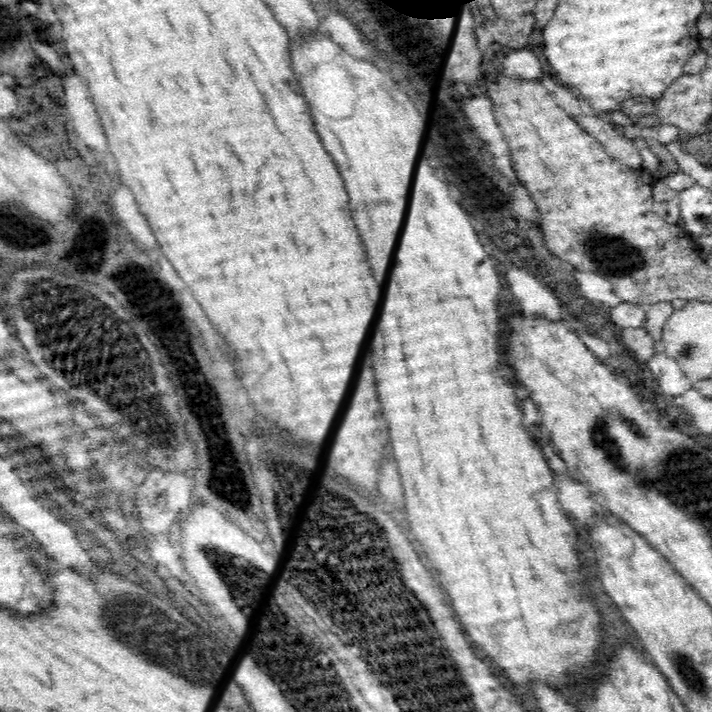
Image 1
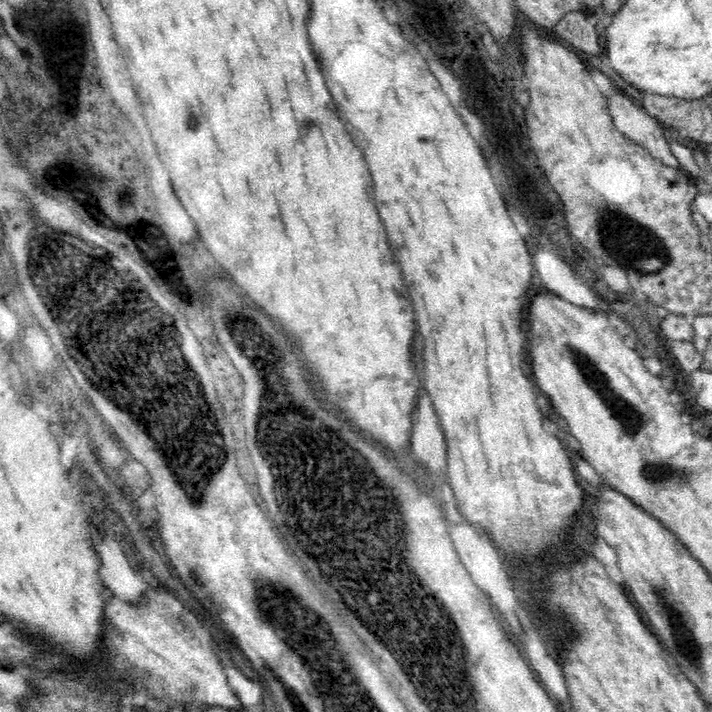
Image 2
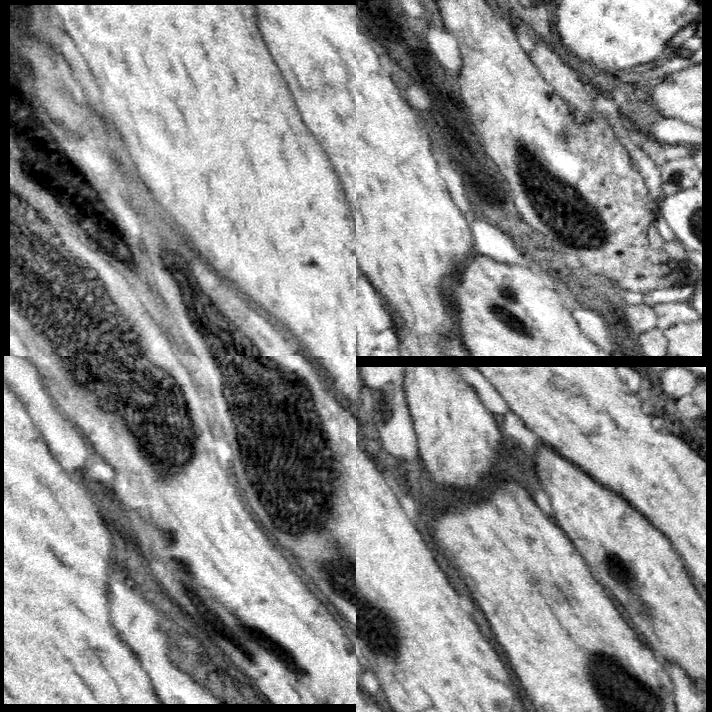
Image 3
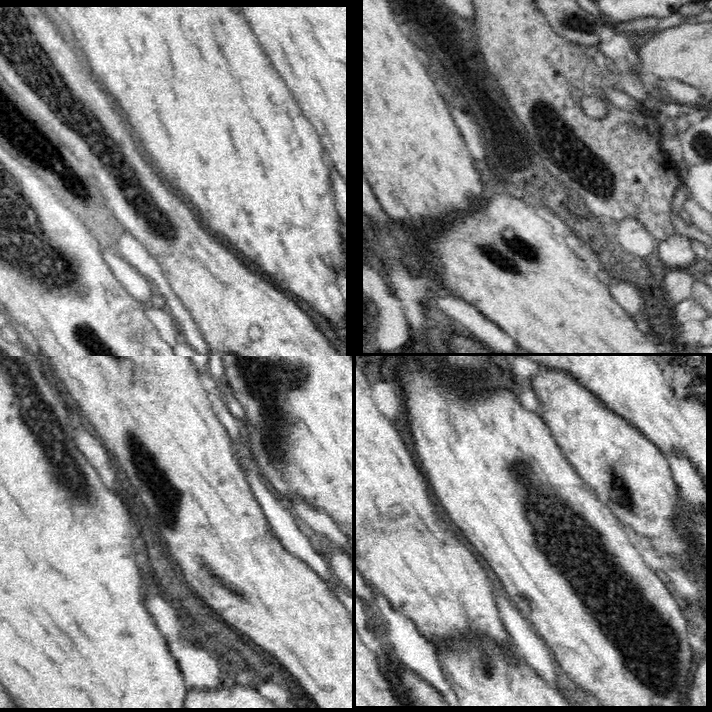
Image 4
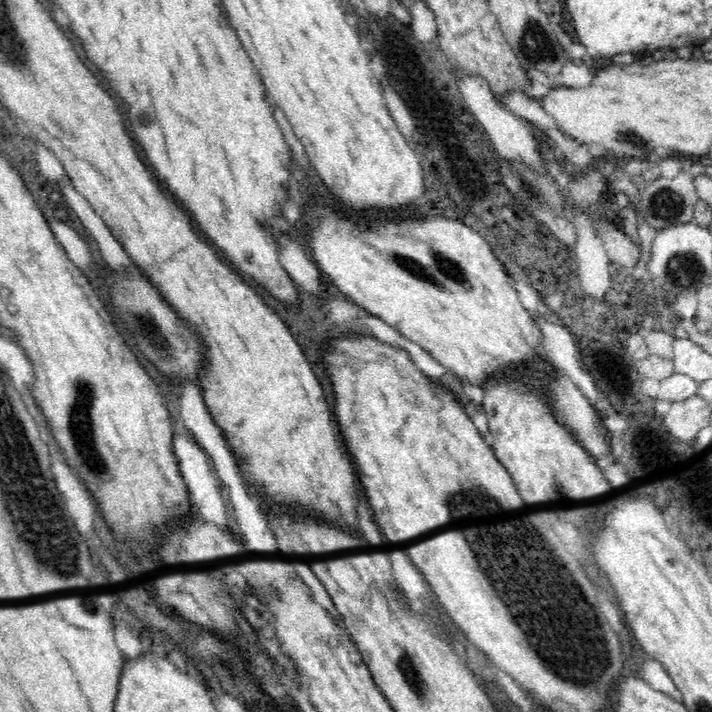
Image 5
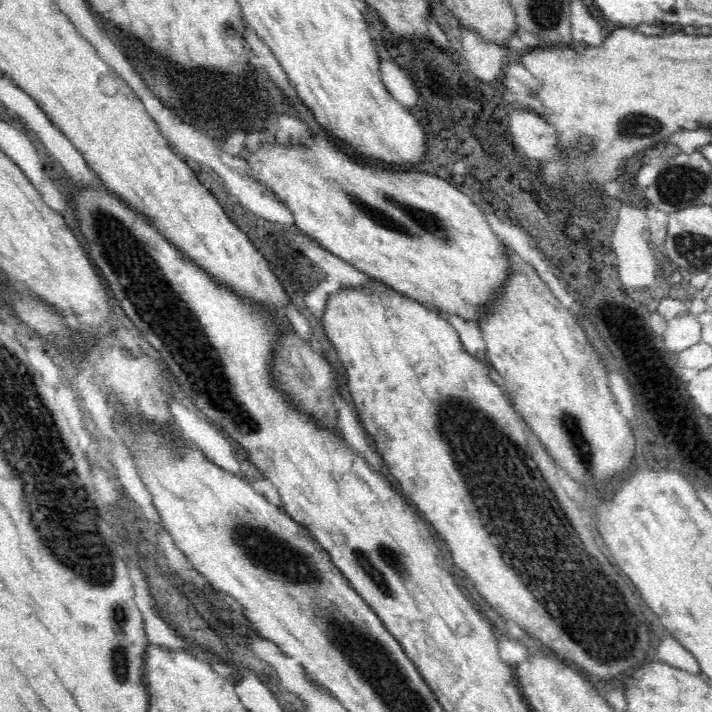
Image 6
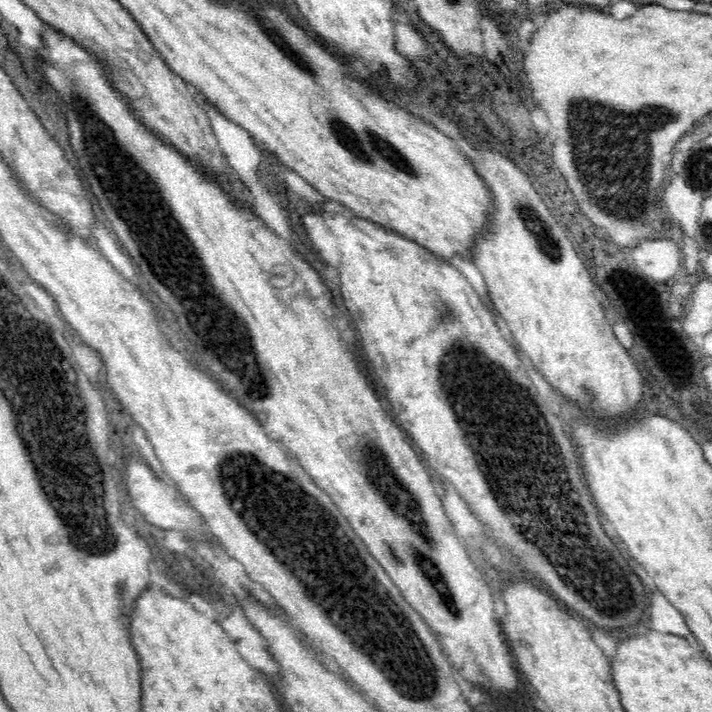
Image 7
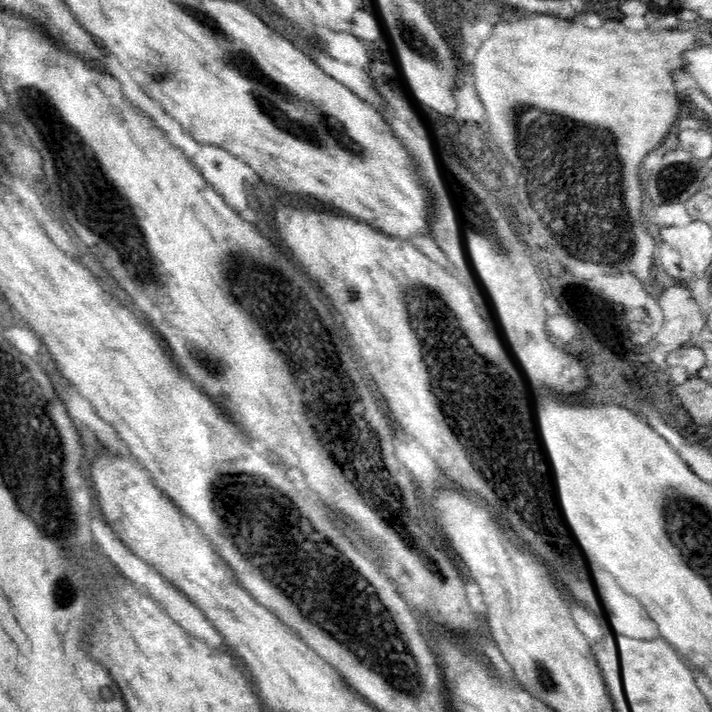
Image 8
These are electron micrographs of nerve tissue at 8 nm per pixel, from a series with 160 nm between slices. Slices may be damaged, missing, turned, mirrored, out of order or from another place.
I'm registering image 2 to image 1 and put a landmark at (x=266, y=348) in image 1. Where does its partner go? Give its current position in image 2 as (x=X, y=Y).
(x=289, y=339)

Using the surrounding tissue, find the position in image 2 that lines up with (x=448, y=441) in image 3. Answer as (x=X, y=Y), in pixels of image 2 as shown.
(x=483, y=434)

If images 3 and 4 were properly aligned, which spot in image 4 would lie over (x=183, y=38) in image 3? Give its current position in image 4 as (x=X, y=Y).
(x=170, y=23)

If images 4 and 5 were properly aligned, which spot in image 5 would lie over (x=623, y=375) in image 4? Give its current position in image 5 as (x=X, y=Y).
(x=589, y=438)

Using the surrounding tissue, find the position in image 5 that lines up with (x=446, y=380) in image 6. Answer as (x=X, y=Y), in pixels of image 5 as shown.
(x=423, y=403)

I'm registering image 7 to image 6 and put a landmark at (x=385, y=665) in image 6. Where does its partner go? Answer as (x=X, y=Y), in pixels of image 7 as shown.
(x=394, y=639)

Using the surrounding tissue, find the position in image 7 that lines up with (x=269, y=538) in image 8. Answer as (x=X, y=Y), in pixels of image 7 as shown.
(x=272, y=511)

